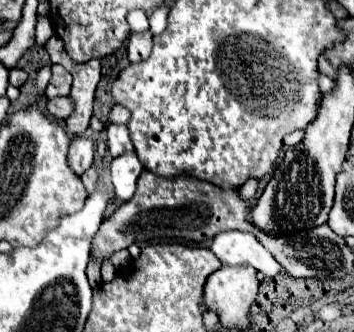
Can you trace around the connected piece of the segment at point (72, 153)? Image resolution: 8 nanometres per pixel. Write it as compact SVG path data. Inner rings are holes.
M75 137L69 149L69 165L77 175L83 175L83 171L89 169L89 165L93 163L93 155L95 155L95 147L93 141L89 137Z

